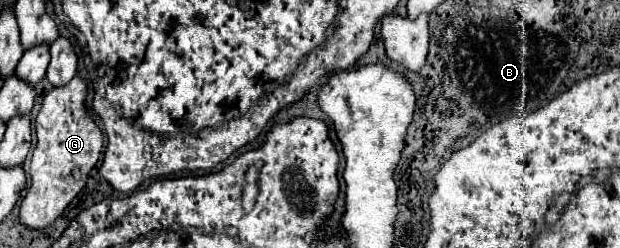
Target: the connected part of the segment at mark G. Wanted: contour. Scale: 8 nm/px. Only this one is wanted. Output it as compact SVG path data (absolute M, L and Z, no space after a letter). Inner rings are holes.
M76 76L66 86L52 88L42 102L36 118L36 148L30 166L30 188L20 206L20 220L30 228L50 226L70 204L70 200L84 188L92 166L102 152L102 130L86 108L86 82ZM82 176L82 178L74 178Z

